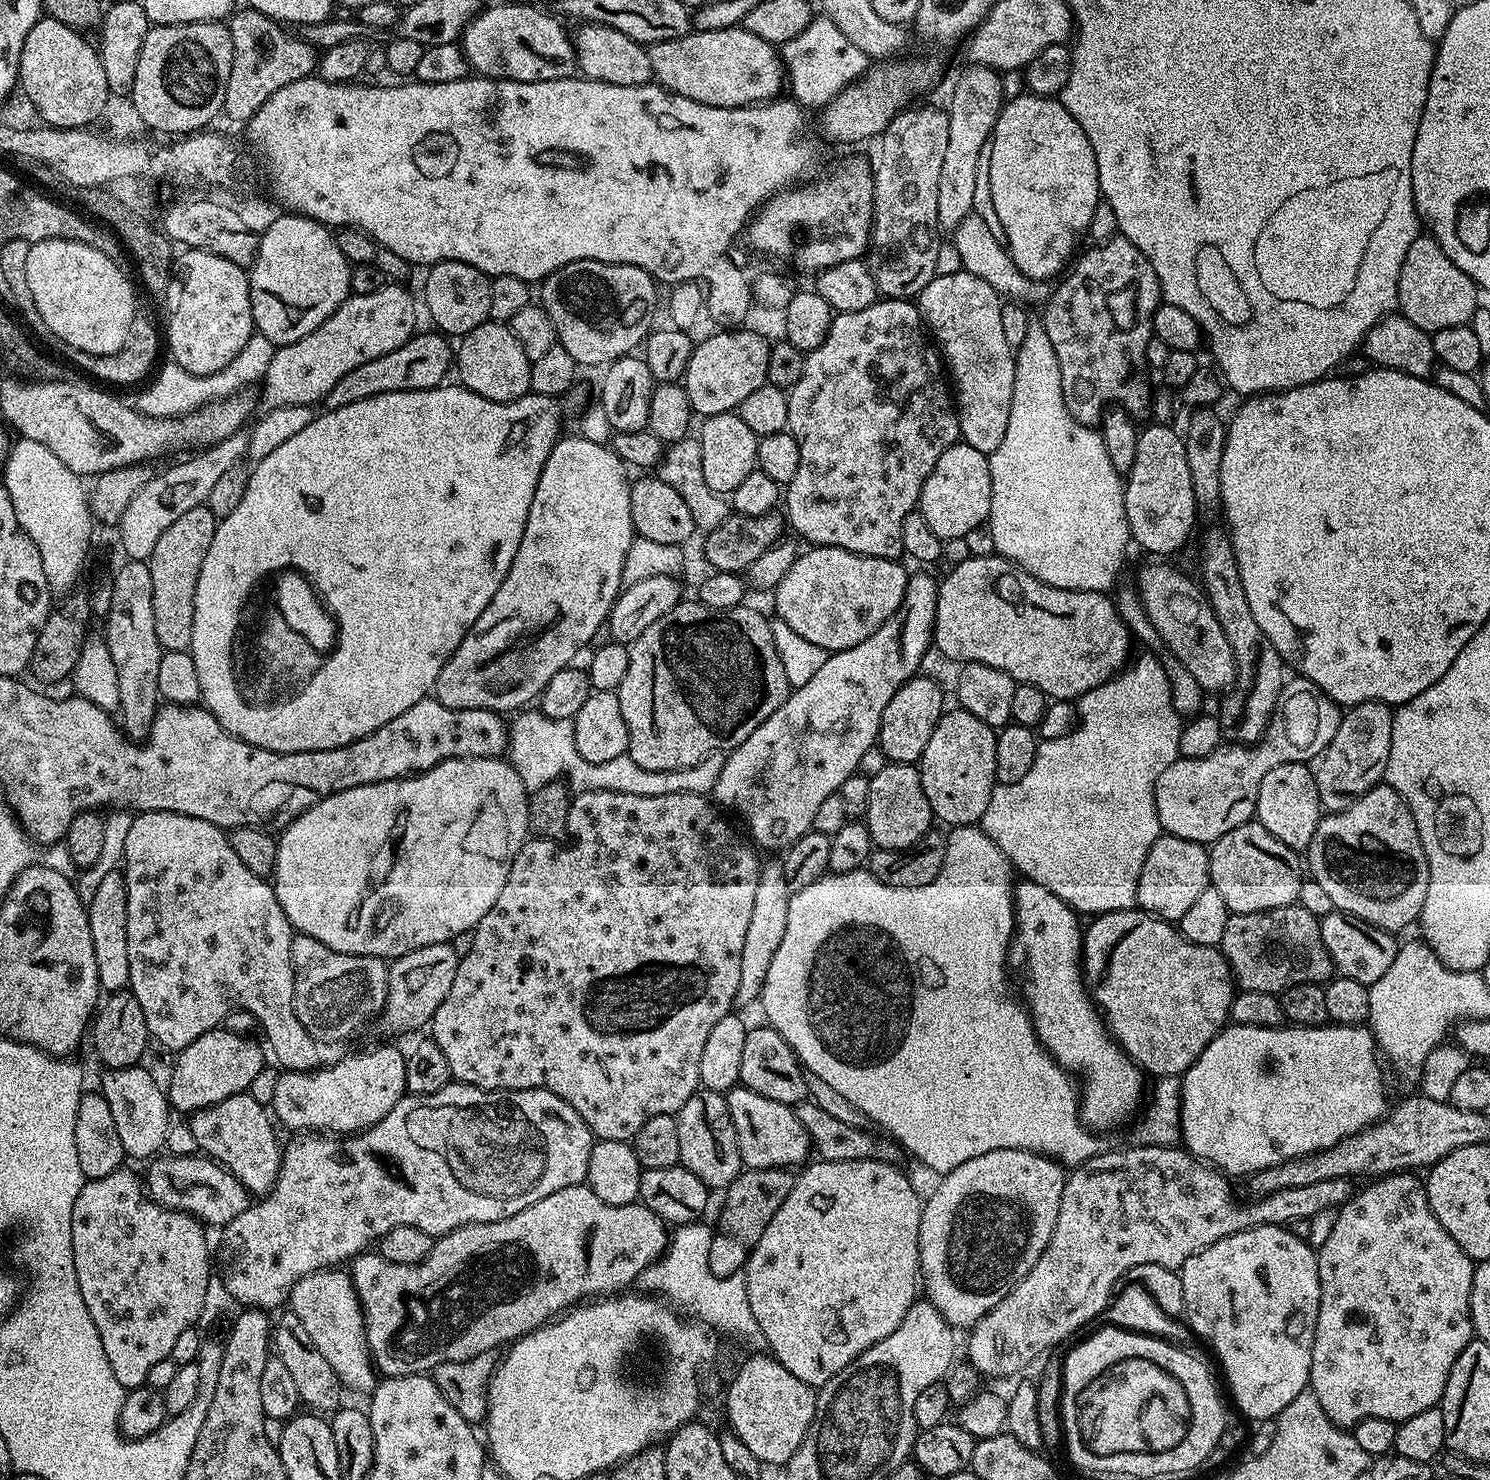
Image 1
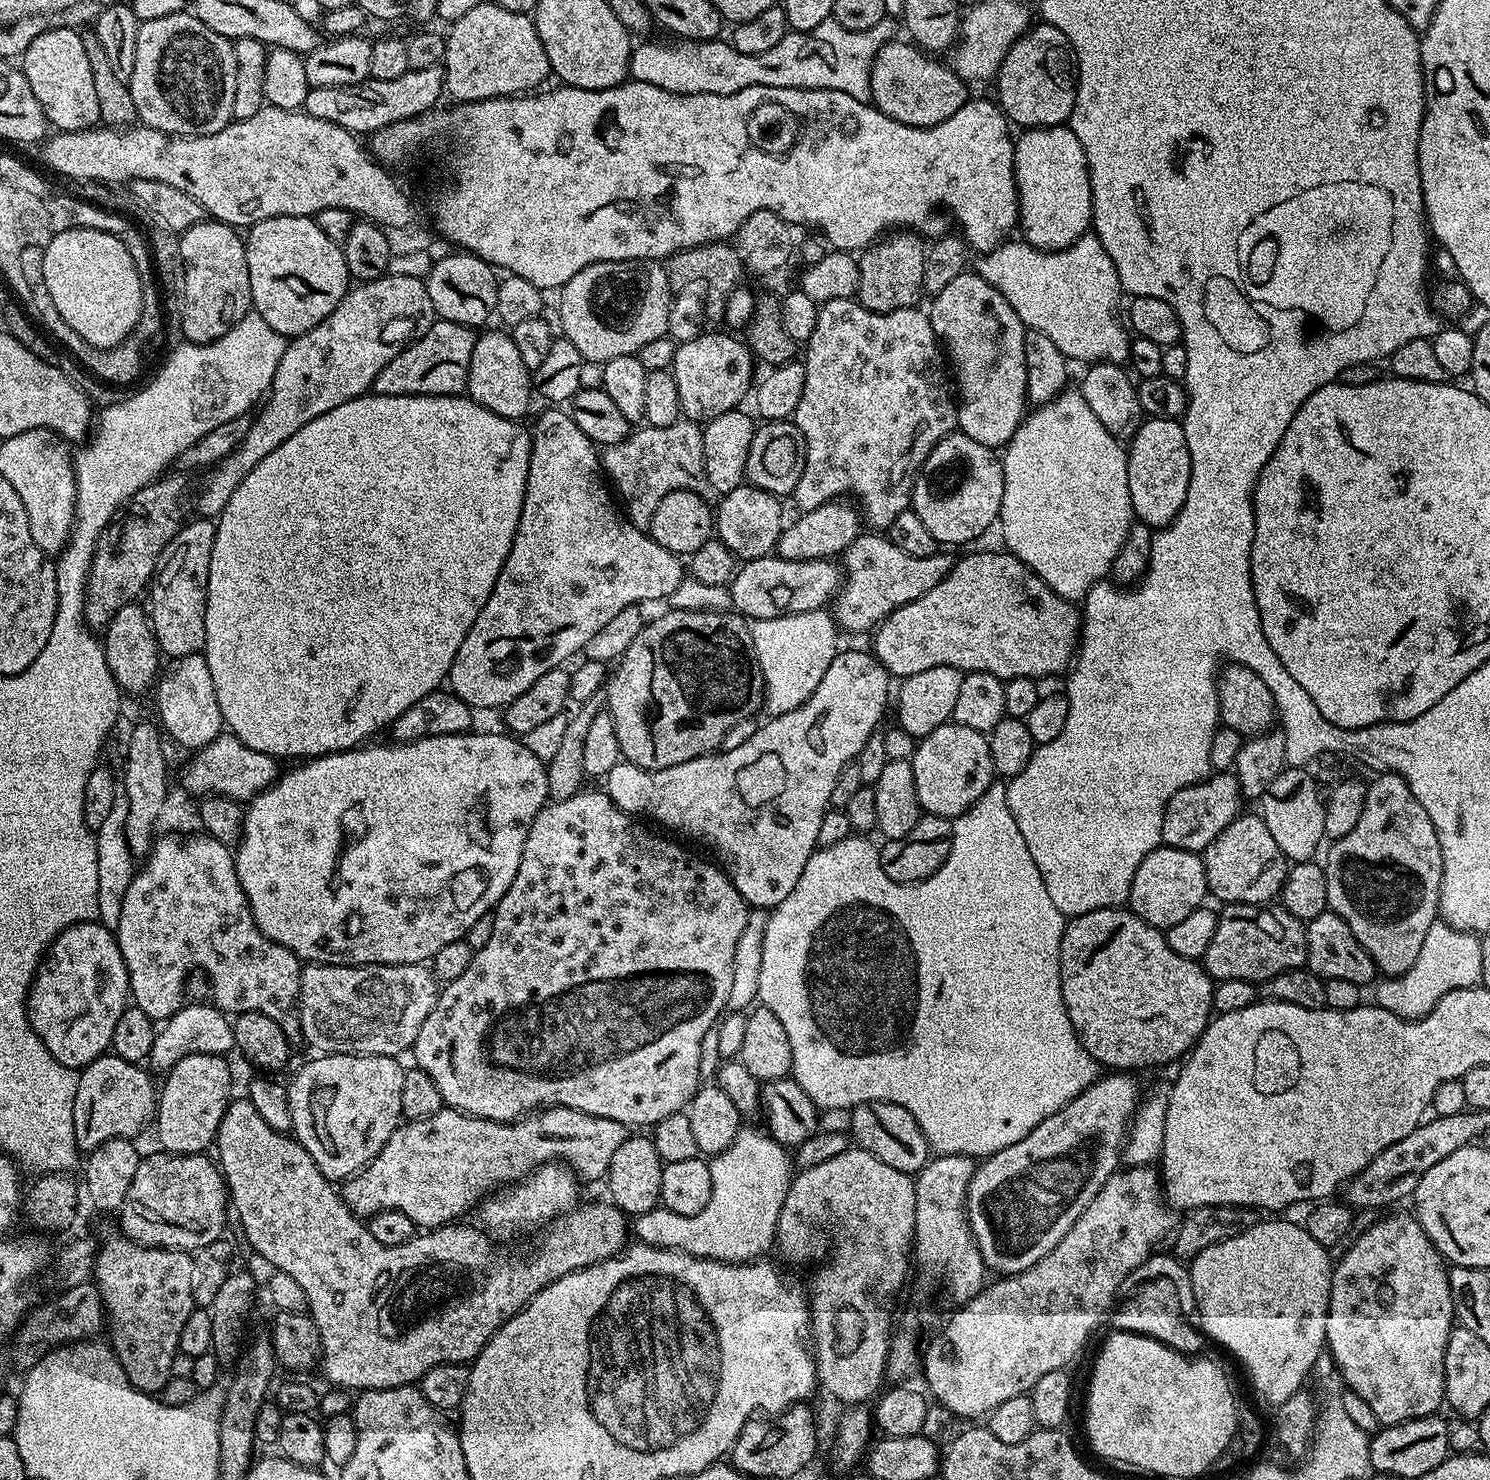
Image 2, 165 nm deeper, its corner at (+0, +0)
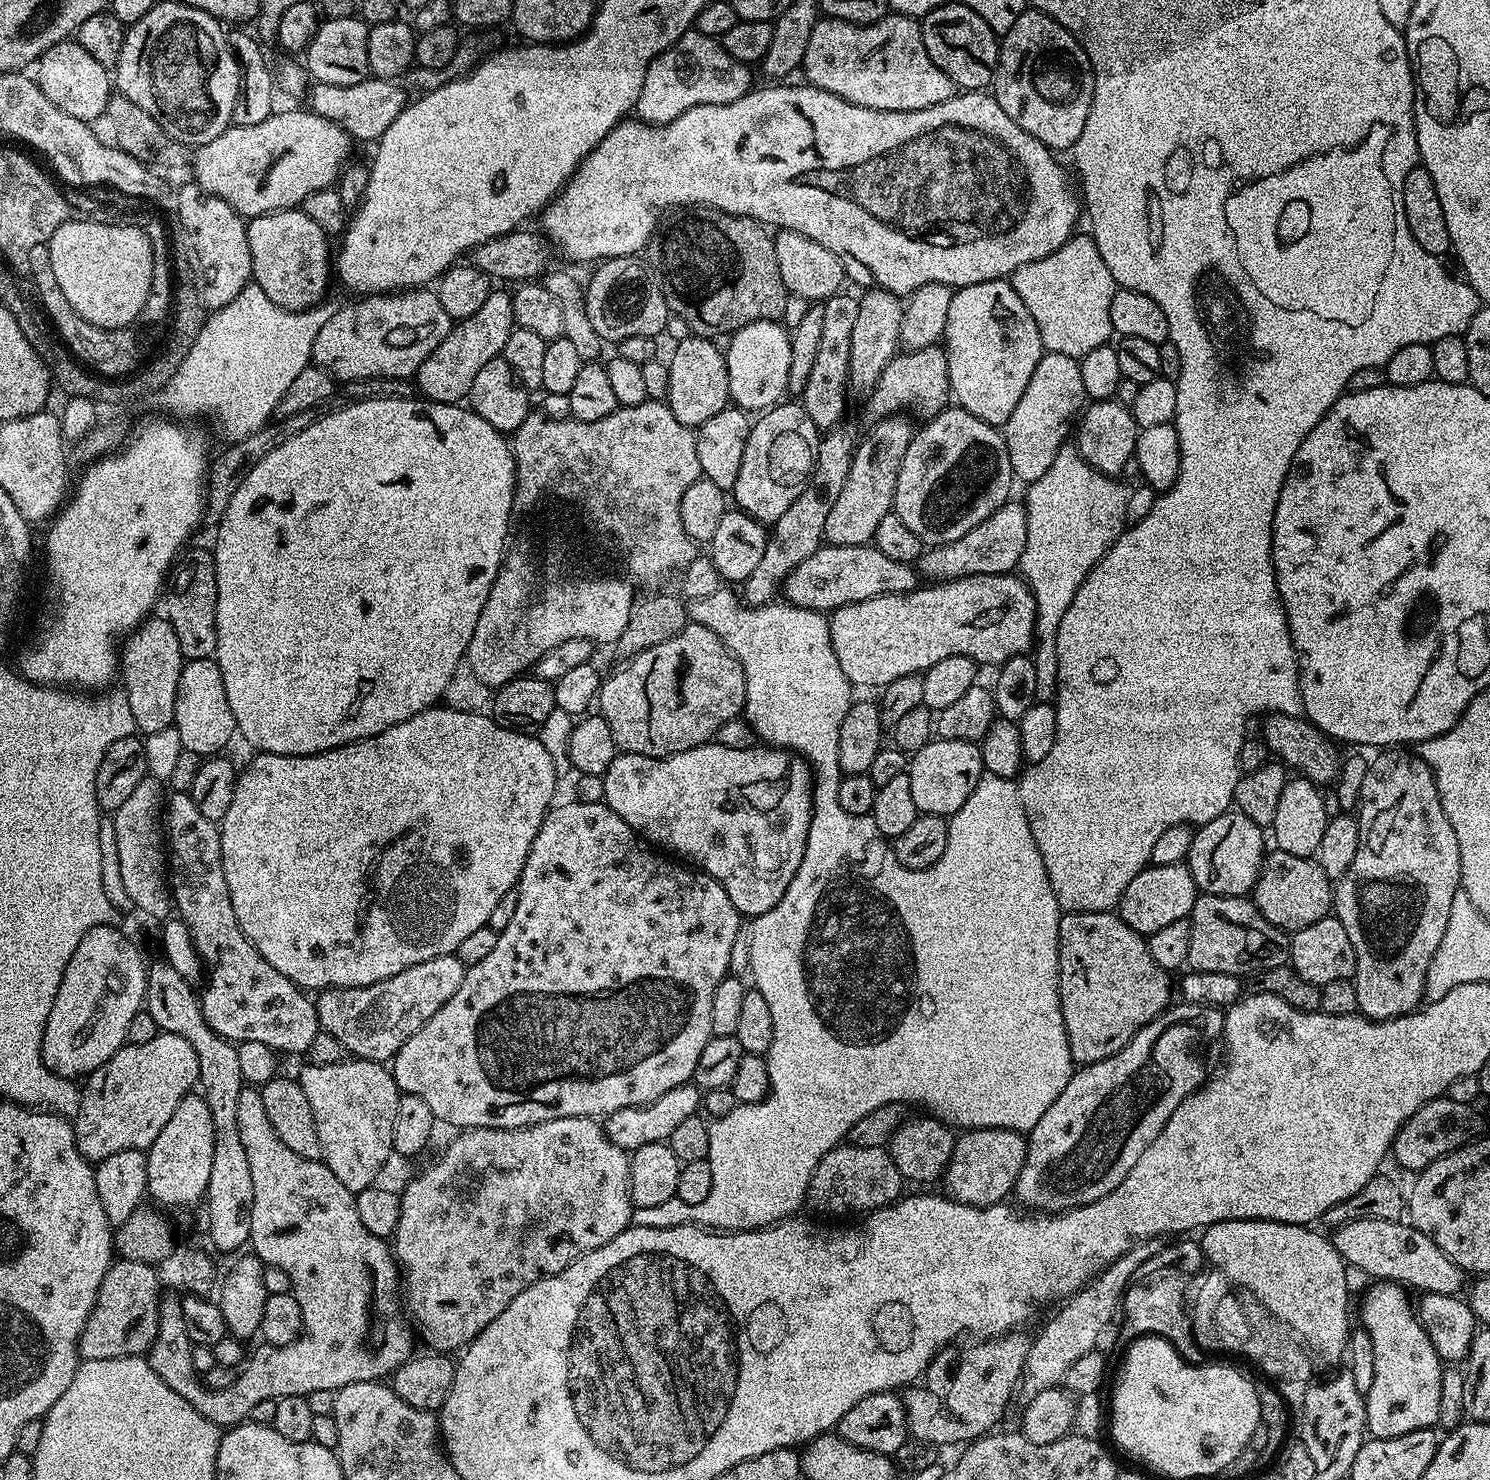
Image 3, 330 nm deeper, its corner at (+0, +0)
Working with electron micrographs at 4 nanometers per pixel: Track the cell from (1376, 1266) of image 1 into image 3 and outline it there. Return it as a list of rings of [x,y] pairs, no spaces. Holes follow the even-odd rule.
[[[1376,1282],[1364,1296],[1360,1304],[1360,1320],[1362,1330],[1368,1336],[1370,1346],[1374,1350],[1374,1383],[1364,1398],[1366,1410],[1366,1432],[1369,1437],[1398,1438],[1402,1434],[1410,1434],[1414,1430],[1432,1428],[1439,1425],[1438,1406],[1442,1399],[1442,1374],[1445,1365],[1440,1359],[1438,1350],[1434,1350],[1434,1342],[1420,1325],[1417,1309],[1408,1301],[1409,1293],[1395,1282]]]

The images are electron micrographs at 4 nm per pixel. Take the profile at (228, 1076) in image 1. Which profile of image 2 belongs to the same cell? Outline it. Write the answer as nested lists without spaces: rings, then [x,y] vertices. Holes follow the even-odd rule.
[[[191,1053],[163,1077],[164,1085],[161,1083],[158,1088],[154,1117],[156,1136],[163,1151],[190,1156],[213,1147],[222,1114],[233,1095],[232,1072],[226,1061],[223,1055]]]

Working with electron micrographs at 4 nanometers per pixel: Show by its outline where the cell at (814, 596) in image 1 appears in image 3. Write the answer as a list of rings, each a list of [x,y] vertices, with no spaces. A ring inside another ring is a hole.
[[[1006,502],[990,518],[978,522],[974,530],[962,534],[954,542],[937,544],[921,551],[918,572],[921,577],[936,576],[937,581],[960,580],[964,576],[1011,573],[1020,563],[1020,555],[1026,546],[1026,510],[1023,503]]]

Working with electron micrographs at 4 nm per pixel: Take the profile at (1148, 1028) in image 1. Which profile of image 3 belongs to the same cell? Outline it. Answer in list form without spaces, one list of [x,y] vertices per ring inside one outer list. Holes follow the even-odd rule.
[[[1115,911],[1064,912],[1060,918],[1060,1001],[1062,1018],[1066,1022],[1066,1038],[1070,1054],[1077,1065],[1102,1062],[1110,1058],[1142,1026],[1169,1007],[1174,996],[1174,984],[1154,958],[1150,958],[1148,942],[1140,933],[1130,930]]]

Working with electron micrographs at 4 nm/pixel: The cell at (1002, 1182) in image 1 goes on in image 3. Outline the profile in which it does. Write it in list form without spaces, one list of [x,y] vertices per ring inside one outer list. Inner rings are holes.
[[[1176,1002],[1138,1029],[1134,1038],[1110,1058],[1077,1067],[1070,1082],[1066,1082],[1066,1090],[1058,1094],[1054,1106],[1050,1106],[1050,1110],[1038,1118],[1038,1126],[1027,1133],[1028,1153],[1016,1179],[1015,1199],[1020,1199],[1019,1203],[1025,1209],[1055,1214],[1086,1206],[1110,1194],[1110,1190],[1117,1188],[1122,1178],[1130,1174],[1146,1146],[1162,1134],[1162,1126],[1170,1122],[1170,1114],[1174,1114],[1185,1098],[1204,1083],[1204,1064],[1192,1051],[1215,1036],[1217,1039],[1223,1031],[1224,1012],[1221,1009]]]

